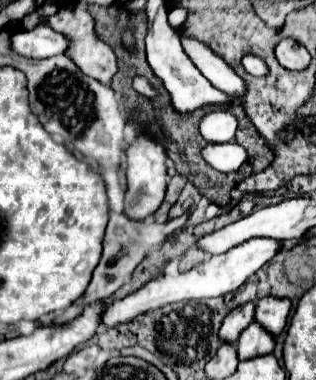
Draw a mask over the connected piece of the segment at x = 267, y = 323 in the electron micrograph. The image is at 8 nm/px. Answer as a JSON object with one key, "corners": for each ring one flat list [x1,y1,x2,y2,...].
{"corners":[[266,296,256,302,254,322,258,322,272,336,278,336,286,326,288,312,290,312,290,300,278,300,274,296]]}

